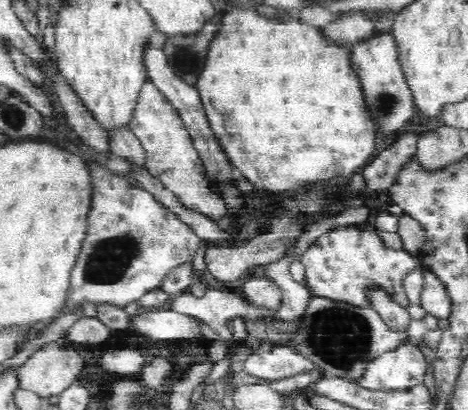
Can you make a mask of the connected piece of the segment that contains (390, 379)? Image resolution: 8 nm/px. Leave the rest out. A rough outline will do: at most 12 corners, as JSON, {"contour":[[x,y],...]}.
{"contour":[[408,342],[371,360],[357,383],[374,390],[410,388],[430,367]]}

